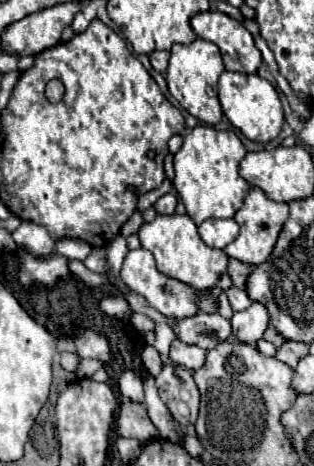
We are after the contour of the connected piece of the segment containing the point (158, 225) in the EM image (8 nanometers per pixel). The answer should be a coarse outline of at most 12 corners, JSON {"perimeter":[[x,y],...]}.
{"perimeter":[[157,214],[137,232],[159,272],[197,290],[227,272],[187,214]]}

